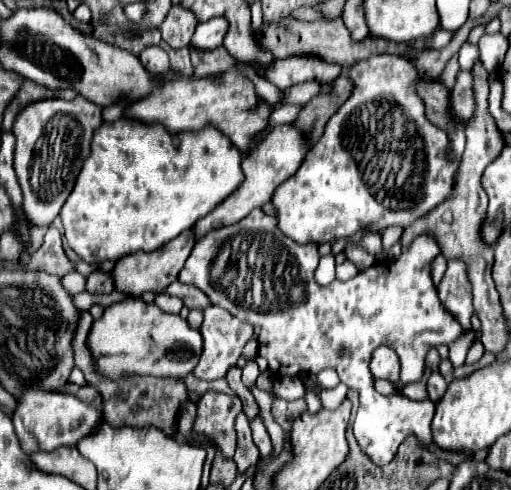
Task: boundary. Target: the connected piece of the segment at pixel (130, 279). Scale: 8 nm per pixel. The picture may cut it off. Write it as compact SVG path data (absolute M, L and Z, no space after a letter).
M186 230L184 234L180 234L180 238L174 238L172 242L168 242L168 246L162 246L160 250L156 250L156 254L128 254L128 256L120 258L110 272L110 276L114 280L114 288L126 296L142 296L144 292L164 290L170 282L176 280L186 258L190 256L194 244L196 244L194 232Z

